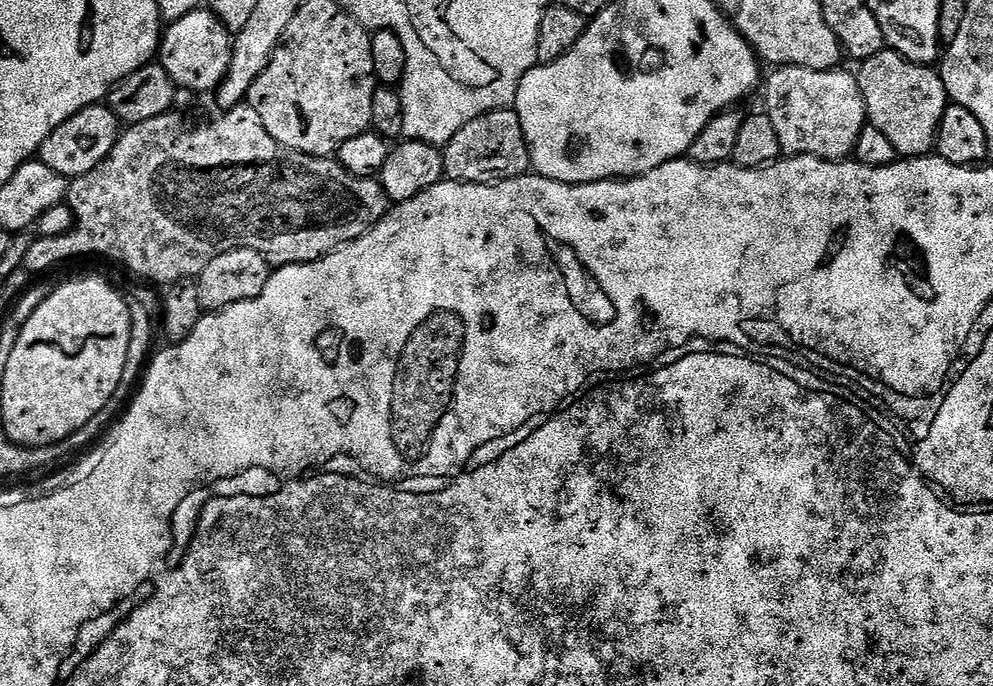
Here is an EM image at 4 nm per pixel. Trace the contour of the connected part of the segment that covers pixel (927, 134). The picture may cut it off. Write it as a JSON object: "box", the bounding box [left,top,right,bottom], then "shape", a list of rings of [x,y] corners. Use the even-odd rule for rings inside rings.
{"box":[858,50,949,158],"shape":[[[885,50],[874,54],[874,58],[863,61],[859,65],[858,79],[864,105],[868,111],[868,124],[882,130],[886,138],[890,138],[896,152],[904,158],[915,158],[929,155],[936,147],[936,135],[940,130],[940,123],[949,106],[948,91],[942,82],[939,71],[927,64],[911,64],[905,56]]]}

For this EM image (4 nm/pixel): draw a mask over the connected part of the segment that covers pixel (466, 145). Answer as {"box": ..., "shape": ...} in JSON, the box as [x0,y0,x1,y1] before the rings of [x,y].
{"box":[443,108,532,184],"shape":[[[500,108],[497,112],[487,112],[474,122],[466,122],[448,144],[443,145],[444,174],[447,179],[458,180],[461,184],[501,184],[504,180],[517,180],[520,176],[529,175],[532,168],[532,155],[522,130],[522,122],[512,108]]]}

